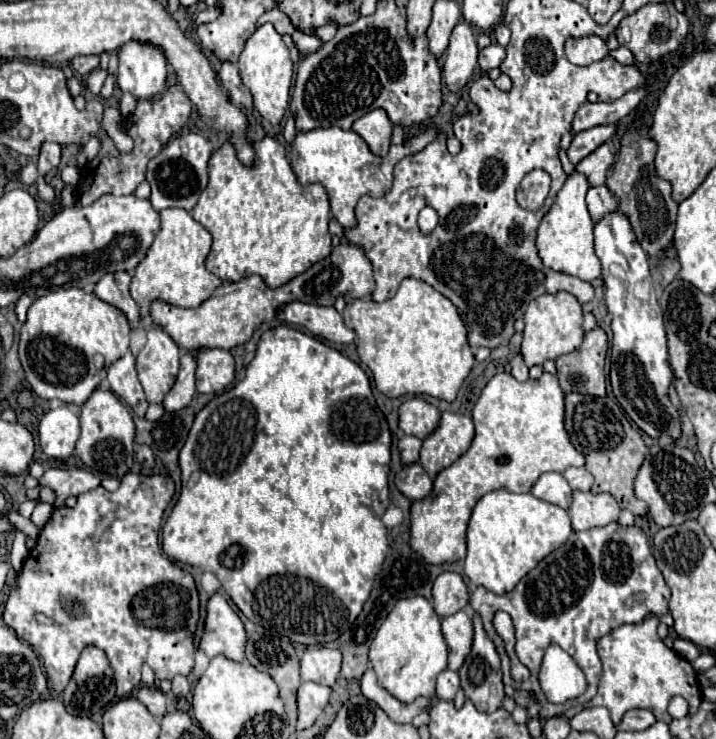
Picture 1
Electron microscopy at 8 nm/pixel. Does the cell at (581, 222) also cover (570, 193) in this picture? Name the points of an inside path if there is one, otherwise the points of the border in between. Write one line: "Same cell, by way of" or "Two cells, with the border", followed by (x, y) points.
Same cell, by way of (578, 208)

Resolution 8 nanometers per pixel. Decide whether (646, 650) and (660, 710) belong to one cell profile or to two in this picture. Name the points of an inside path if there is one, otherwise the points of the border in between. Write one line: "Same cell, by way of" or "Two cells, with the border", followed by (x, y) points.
Same cell, by way of (655, 689)

